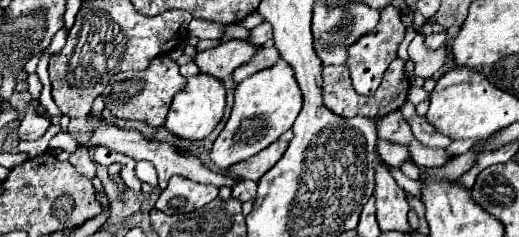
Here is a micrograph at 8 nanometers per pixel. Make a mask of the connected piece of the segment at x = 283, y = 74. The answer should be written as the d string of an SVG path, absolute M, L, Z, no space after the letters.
M279 59L277 65L241 81L235 89L235 105L231 117L209 153L211 161L219 169L229 169L231 165L263 151L273 141L277 141L281 133L293 127L293 121L301 111L301 101L301 89L293 77L293 69L283 59Z

